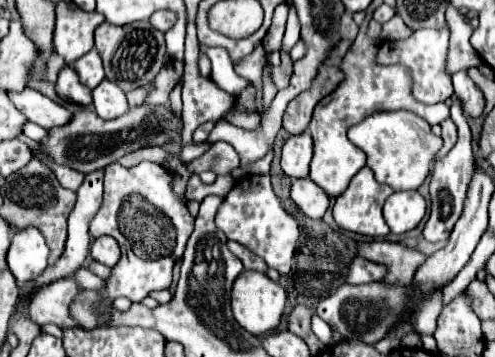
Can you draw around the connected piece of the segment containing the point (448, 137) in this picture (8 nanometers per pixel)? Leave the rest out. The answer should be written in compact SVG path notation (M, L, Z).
M447 118L447 120L443 120L441 122L441 128L443 128L443 142L445 142L445 146L437 152L437 156L435 156L435 160L441 160L451 148L453 148L453 144L457 142L457 128L455 128L455 124L453 124L453 120L451 118Z

